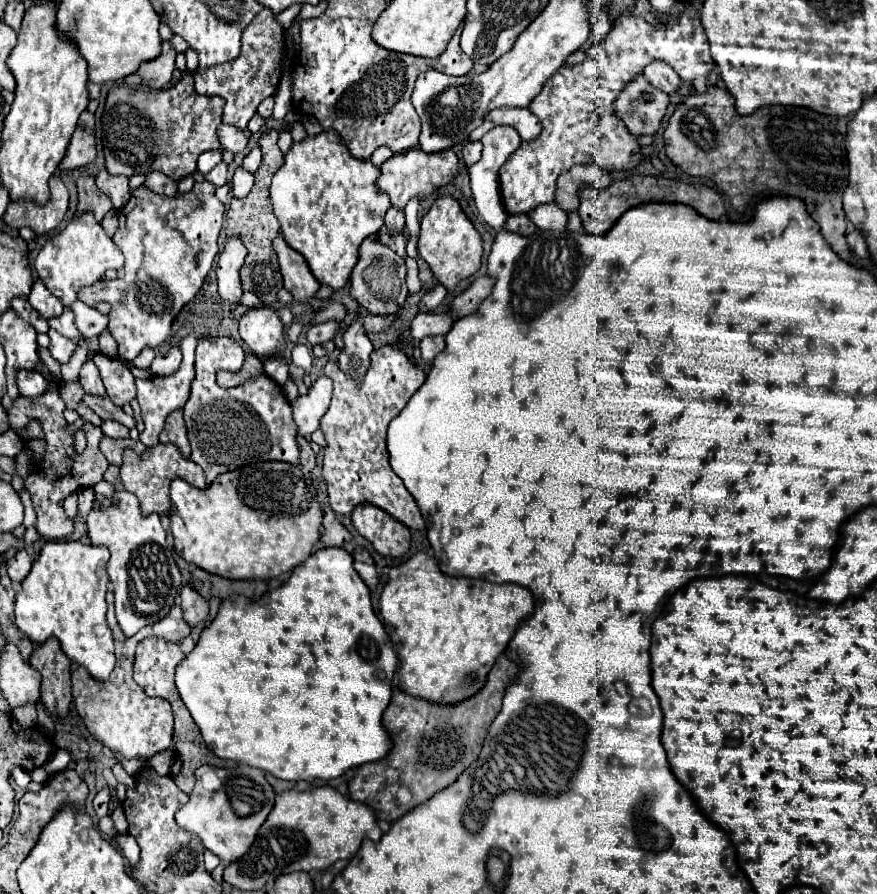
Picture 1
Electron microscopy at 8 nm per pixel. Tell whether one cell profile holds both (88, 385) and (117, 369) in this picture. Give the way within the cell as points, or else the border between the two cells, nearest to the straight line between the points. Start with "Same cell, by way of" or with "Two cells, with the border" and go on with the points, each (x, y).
Two cells, with the border (93, 359), (95, 366), (98, 368), (101, 380), (105, 385), (106, 395)

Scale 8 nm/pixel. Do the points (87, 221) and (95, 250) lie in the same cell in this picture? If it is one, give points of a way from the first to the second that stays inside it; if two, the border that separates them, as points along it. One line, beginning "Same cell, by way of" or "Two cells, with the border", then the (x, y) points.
Same cell, by way of (87, 235)

